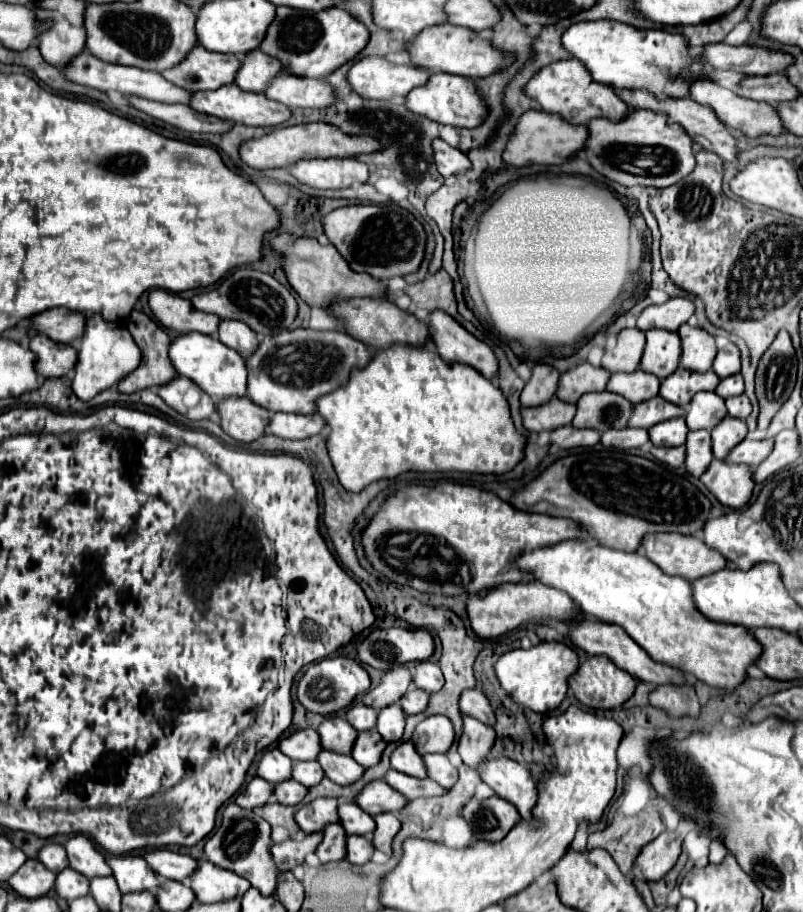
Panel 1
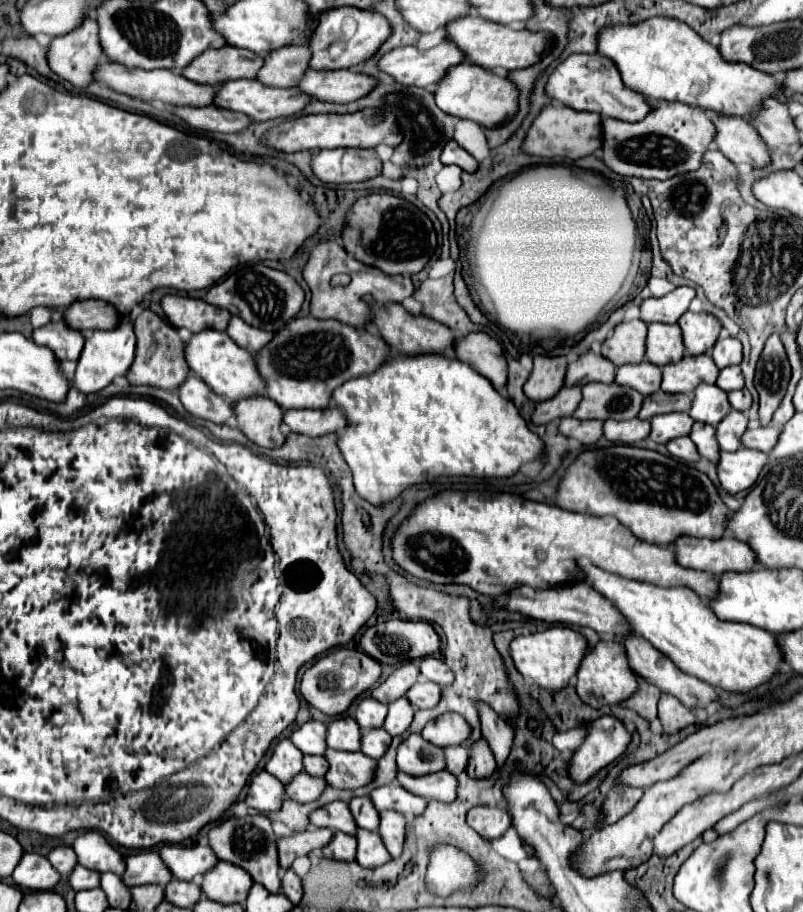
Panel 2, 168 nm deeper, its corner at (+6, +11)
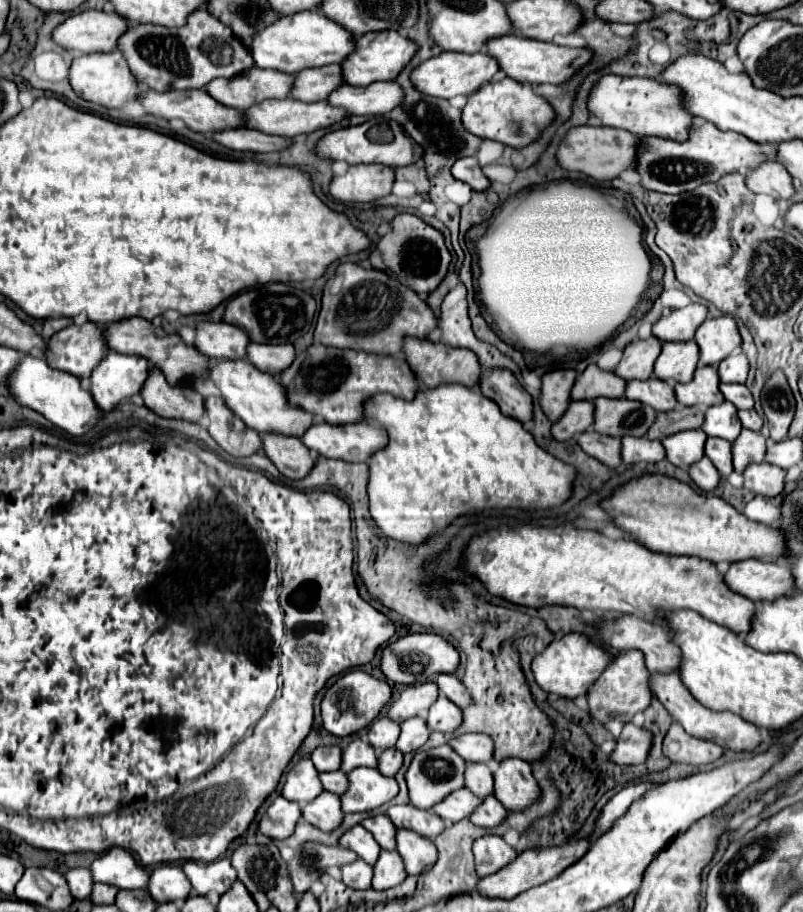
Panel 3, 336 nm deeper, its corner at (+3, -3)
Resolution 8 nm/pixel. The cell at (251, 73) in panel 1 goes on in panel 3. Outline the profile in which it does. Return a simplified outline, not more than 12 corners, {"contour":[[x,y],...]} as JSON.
{"contour":[[338,65],[292,75],[290,97],[322,101],[340,87]]}

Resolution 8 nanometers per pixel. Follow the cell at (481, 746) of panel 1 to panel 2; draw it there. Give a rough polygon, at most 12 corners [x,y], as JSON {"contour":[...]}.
{"contour":[[487,741],[471,749],[467,773],[471,779],[489,779],[497,765]]}

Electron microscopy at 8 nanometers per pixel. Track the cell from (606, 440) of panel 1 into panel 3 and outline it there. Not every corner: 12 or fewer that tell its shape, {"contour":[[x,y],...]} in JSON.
{"contour":[[622,437],[622,461],[658,463],[666,457],[660,441]]}

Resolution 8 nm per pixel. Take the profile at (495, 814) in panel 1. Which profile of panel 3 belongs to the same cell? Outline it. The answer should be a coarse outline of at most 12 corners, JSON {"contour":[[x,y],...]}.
{"contour":[[500,835],[474,841],[480,877],[496,873],[516,857]]}

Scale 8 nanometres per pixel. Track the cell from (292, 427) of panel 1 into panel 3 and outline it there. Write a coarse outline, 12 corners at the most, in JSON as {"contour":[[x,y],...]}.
{"contour":[[314,423],[304,445],[322,457],[368,461],[388,441],[378,425]]}

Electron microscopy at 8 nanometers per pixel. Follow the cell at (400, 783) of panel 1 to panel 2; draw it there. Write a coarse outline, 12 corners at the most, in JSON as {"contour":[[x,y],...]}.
{"contour":[[447,769],[397,781],[413,795],[453,803],[457,777]]}

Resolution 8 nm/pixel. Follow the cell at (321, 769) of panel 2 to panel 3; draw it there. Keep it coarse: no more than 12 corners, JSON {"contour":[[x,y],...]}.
{"contour":[[342,771],[320,773],[322,787],[336,795],[346,791]]}

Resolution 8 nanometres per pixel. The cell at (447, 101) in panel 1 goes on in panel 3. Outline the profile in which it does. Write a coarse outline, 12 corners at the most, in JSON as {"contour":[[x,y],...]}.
{"contour":[[508,77],[466,97],[466,131],[516,149],[550,125],[544,97]]}

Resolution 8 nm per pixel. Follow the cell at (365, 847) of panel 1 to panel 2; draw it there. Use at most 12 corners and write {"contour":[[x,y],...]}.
{"contour":[[357,831],[357,863],[375,869],[391,861],[375,831]]}

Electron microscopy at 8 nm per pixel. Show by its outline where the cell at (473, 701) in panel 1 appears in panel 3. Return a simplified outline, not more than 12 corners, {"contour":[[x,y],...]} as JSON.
{"contour":[[500,761],[494,795],[508,811],[536,801],[530,763]]}

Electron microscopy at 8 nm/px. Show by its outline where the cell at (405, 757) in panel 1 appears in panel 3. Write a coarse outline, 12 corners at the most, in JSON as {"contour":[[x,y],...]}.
{"contour":[[446,745],[416,753],[410,803],[430,809],[464,787],[466,761]]}

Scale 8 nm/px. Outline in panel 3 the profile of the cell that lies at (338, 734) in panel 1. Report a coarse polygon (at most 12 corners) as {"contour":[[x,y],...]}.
{"contour":[[352,739],[342,749],[340,771],[354,767],[376,767],[374,747]]}

